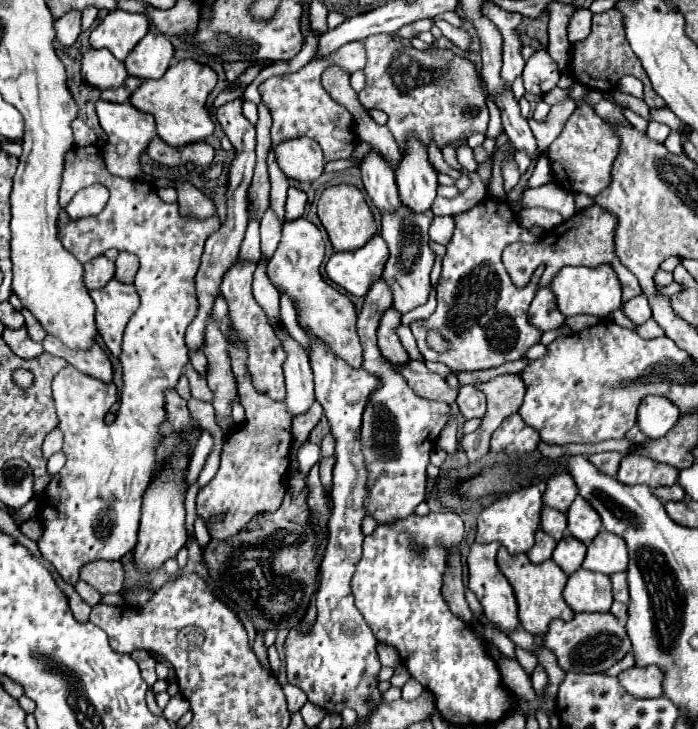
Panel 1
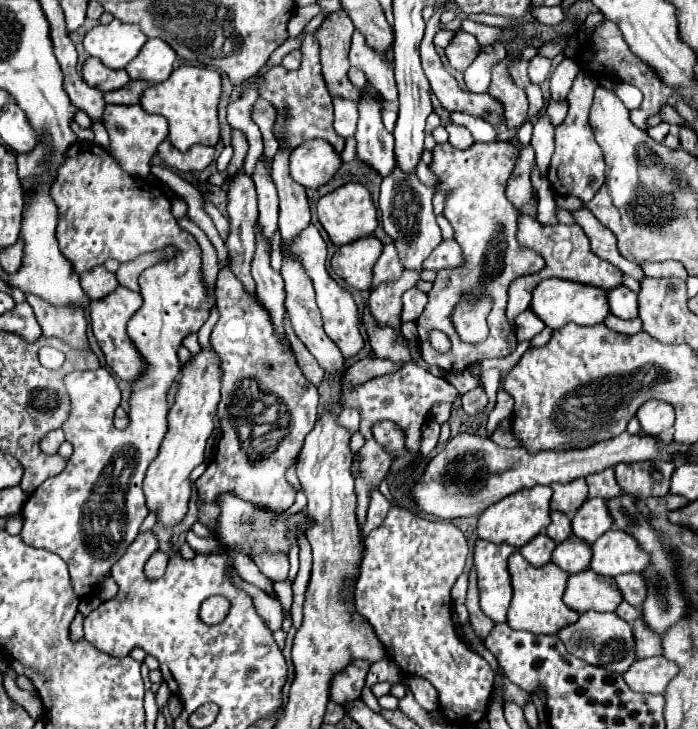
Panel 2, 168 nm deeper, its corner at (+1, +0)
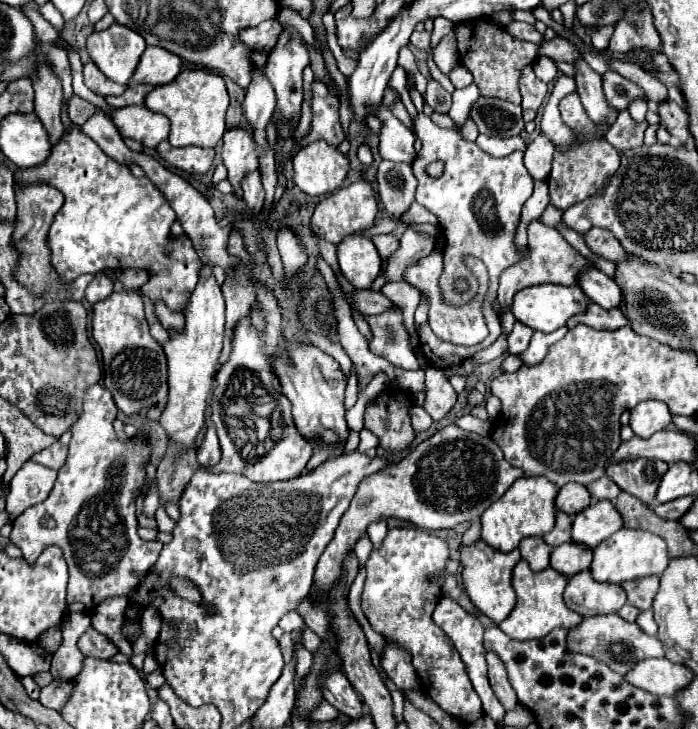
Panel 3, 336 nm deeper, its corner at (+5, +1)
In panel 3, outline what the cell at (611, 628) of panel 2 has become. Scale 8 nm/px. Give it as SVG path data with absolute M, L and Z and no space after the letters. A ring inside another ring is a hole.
M618 615L586 617L580 625L576 625L574 629L568 631L566 647L572 653L582 653L600 663L606 663L618 675L624 675L628 669L632 669L642 659L664 657L664 649L660 647L656 637L644 635L644 631L640 631L640 627L636 623L628 623L628 621L620 619Z

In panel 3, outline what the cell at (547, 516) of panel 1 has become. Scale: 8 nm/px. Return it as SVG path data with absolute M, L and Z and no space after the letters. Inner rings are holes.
M556 513L556 525L550 533L544 535L544 541L550 545L550 547L556 547L560 543L566 543L570 541L570 525L572 525L572 517L566 515L566 513Z

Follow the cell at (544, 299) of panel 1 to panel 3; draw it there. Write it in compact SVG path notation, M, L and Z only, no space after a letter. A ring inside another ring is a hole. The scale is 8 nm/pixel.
M516 321L512 333L508 335L508 351L510 353L524 353L528 349L528 345L530 345L532 335L534 335L534 329L530 329L524 323Z

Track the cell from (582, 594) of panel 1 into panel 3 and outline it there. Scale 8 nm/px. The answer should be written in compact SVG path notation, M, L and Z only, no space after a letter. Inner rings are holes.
M582 571L568 577L564 601L582 617L592 617L618 613L618 609L626 603L626 593L620 585L598 583L596 579L592 579L590 571Z

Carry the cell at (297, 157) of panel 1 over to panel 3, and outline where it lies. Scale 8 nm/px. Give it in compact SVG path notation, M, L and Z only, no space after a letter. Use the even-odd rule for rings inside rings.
M324 141L302 147L292 163L294 185L312 197L322 197L338 189L350 167L348 157Z

